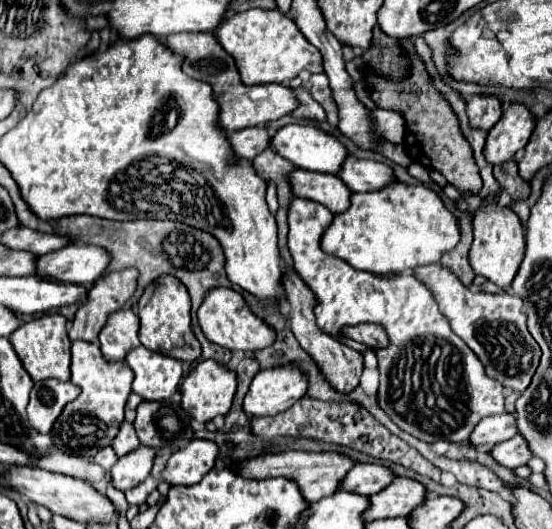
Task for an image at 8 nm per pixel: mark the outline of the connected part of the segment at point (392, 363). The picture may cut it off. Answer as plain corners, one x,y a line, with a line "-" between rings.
297,197
291,199
287,207
289,253
301,279
319,297
319,305
315,307
317,325
333,335
341,335
343,325
383,325
391,345
377,349
377,357
374,351
363,352
365,367
377,368
379,359
379,407
397,427
425,443
439,439
465,443
471,429
483,417
505,411
503,385
485,375
483,363
451,331
427,287
411,273
385,279
367,271
357,271
345,261
323,253
319,241
331,219
333,213
311,199

